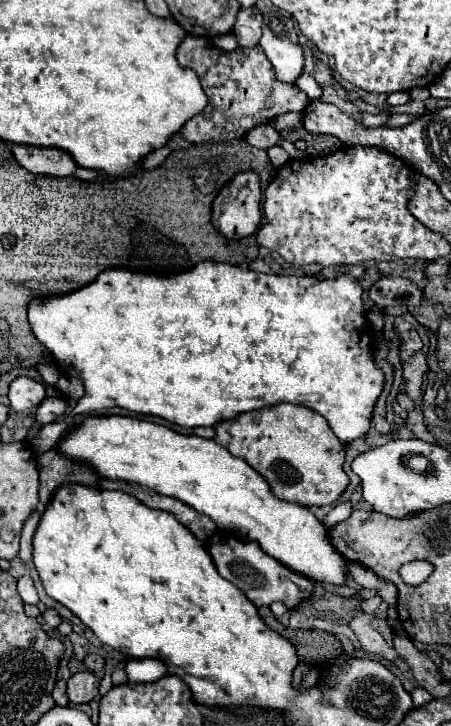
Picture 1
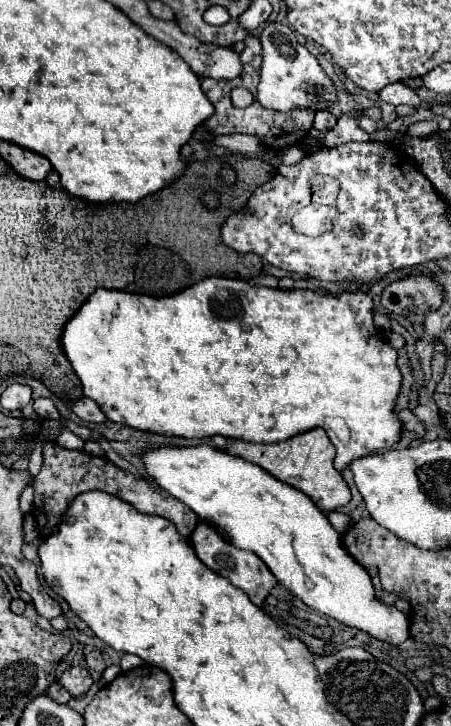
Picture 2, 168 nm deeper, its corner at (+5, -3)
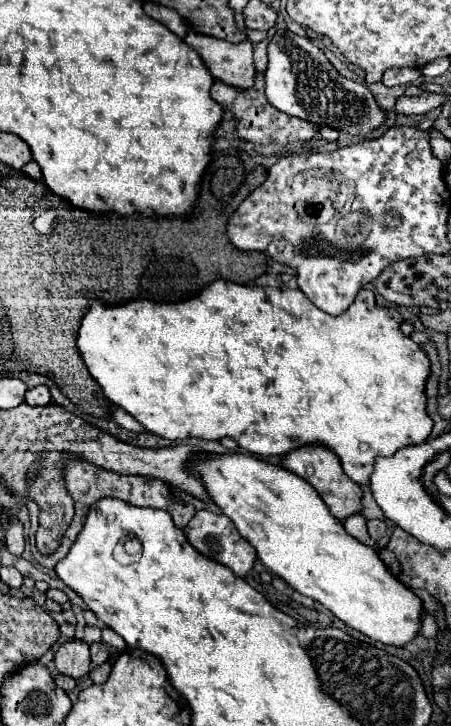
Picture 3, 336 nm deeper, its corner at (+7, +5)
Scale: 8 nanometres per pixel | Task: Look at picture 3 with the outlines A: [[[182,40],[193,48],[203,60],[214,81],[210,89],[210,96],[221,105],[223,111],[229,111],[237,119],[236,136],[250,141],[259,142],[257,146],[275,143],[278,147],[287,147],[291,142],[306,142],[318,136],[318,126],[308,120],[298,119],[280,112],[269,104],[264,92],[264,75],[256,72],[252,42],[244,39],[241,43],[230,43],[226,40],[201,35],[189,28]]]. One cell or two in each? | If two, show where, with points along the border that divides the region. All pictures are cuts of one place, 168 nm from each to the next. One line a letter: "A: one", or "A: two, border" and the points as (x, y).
A: two, border (256, 72), (253, 75), (252, 83), (246, 88), (236, 87), (224, 81), (214, 79)

